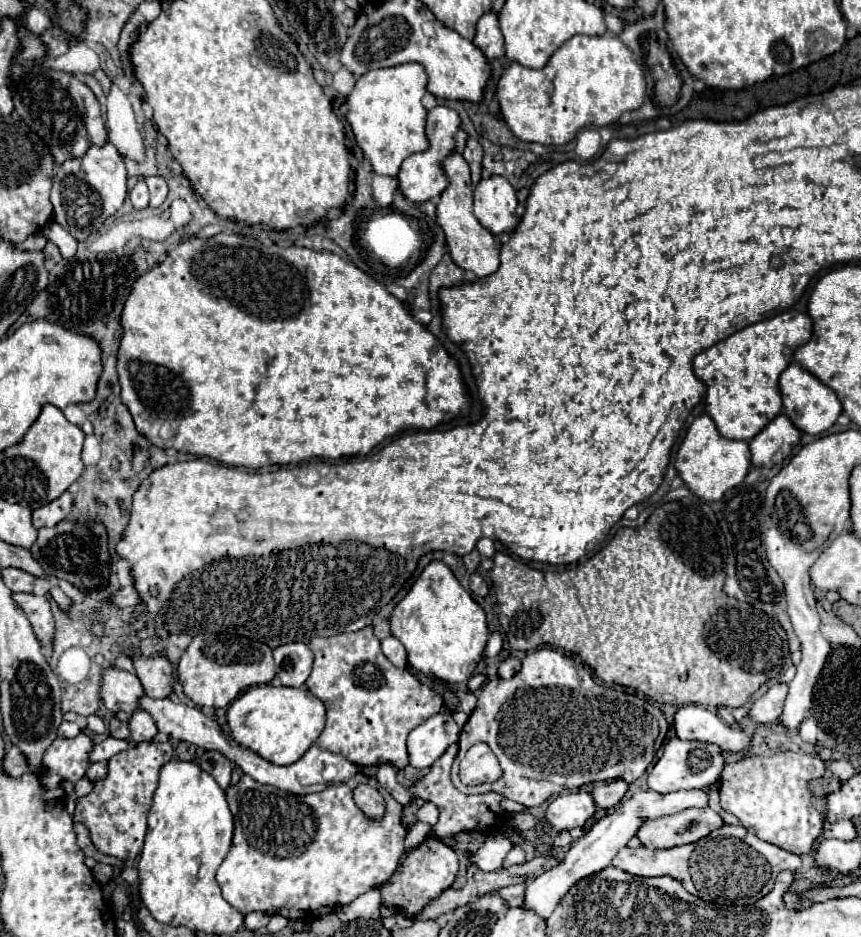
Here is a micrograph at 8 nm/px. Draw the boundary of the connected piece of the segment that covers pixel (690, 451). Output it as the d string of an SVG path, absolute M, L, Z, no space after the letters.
M703 414L697 416L693 420L693 424L687 430L687 436L683 440L683 444L679 446L677 458L675 458L675 468L681 474L685 486L701 500L713 502L713 500L721 500L721 496L735 488L737 484L741 484L745 480L745 476L749 474L749 466L751 466L751 450L749 450L749 442L745 440L729 440L723 438L717 428L715 422Z

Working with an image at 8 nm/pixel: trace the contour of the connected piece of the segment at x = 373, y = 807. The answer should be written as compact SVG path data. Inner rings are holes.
M365 784L357 786L355 788L355 802L369 818L381 818L381 814L385 812L385 802L383 802L381 794L377 792L377 788L371 788Z

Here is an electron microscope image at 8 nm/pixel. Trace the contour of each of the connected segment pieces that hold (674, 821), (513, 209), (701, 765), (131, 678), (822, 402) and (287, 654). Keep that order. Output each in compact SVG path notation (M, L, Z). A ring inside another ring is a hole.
M687 808L683 812L653 822L643 822L641 830L637 832L637 838L647 848L663 850L663 848L697 842L703 836L707 836L711 830L721 826L723 820L711 808Z
M491 176L475 186L475 216L491 234L511 234L521 216L517 214L517 196L503 176Z
M673 738L667 742L663 756L655 764L655 768L649 772L647 786L657 794L669 794L677 790L707 790L715 782L719 782L723 764L725 760L721 750L717 750L717 746L701 742L681 742L679 738Z
M115 666L101 672L101 700L109 712L137 712L137 698L141 694L143 686L135 674Z
M797 362L789 364L787 370L781 374L779 392L783 398L785 414L801 432L807 432L807 434L821 434L821 432L829 430L837 422L837 416L843 412L835 390L825 386L821 380L817 380L809 370L805 370Z
M303 642L283 644L273 650L277 678L283 686L303 686L307 676L311 674L313 654Z

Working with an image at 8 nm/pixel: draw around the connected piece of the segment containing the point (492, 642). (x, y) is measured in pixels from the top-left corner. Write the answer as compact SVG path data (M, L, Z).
M493 632L493 634L491 634L491 638L489 638L489 642L487 642L485 656L495 658L499 652L501 652L501 636L499 636L499 632Z

